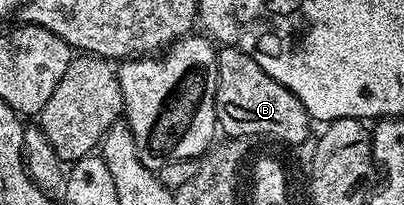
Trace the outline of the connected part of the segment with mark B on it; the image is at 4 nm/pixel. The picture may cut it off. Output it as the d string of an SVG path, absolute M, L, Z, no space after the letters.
M222 47L217 53L217 122L226 137L270 136L285 144L301 144L309 136L311 117L303 102L275 82L255 58L238 48Z

